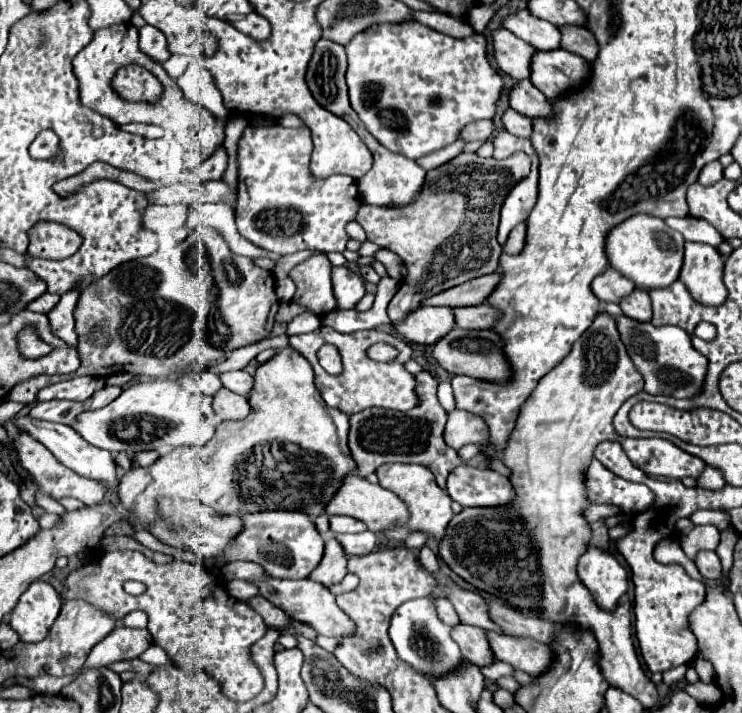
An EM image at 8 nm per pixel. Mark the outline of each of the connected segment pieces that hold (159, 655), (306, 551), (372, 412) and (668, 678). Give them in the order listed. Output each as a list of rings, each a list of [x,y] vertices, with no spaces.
[[[152,644],[152,646],[146,650],[146,654],[140,656],[140,660],[148,662],[148,664],[154,664],[154,666],[164,666],[164,664],[170,662],[168,654],[166,654],[160,646],[156,646],[156,644]]]
[[[256,512],[242,516],[244,532],[236,538],[234,546],[226,556],[230,560],[252,560],[258,562],[270,576],[274,578],[290,578],[300,580],[308,578],[308,574],[320,564],[324,556],[324,540],[318,534],[310,516],[302,512]]]
[[[426,370],[418,372],[416,378],[426,378],[426,384],[420,384],[420,386],[426,386],[426,392],[416,390],[416,394],[424,394],[424,402],[420,402],[416,408],[412,408],[410,414],[394,412],[394,410],[386,410],[386,408],[370,408],[370,410],[362,410],[362,412],[350,416],[348,446],[350,446],[350,454],[356,462],[358,476],[366,478],[378,466],[388,464],[388,462],[422,464],[434,472],[438,486],[444,488],[446,476],[456,466],[462,464],[460,456],[456,462],[456,450],[446,446],[446,442],[442,438],[444,424],[446,424],[446,412],[442,410],[442,406],[438,404],[438,398],[436,398],[438,380]]]
[[[678,666],[678,668],[672,668],[672,670],[664,672],[664,684],[668,684],[668,686],[676,684],[676,682],[684,680],[684,674],[686,674],[686,666]]]

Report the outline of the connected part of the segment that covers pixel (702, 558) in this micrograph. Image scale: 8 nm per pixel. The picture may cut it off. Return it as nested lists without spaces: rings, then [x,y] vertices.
[[[700,552],[696,556],[696,566],[700,570],[700,574],[704,578],[710,580],[718,580],[722,576],[722,568],[720,568],[720,558],[716,556],[716,552]]]

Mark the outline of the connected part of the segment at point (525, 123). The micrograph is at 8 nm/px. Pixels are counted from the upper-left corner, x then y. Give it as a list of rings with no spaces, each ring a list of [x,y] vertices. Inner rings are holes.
[[[506,108],[506,110],[504,110],[504,114],[502,114],[502,124],[504,124],[504,128],[506,128],[510,134],[516,134],[516,136],[530,138],[530,134],[532,134],[530,118],[514,112],[512,108]]]

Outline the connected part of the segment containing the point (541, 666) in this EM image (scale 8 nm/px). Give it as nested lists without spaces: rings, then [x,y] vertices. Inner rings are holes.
[[[486,632],[486,640],[490,640],[490,648],[494,648],[494,656],[498,656],[498,660],[524,670],[530,676],[538,676],[552,662],[550,648],[536,640],[500,632]]]

